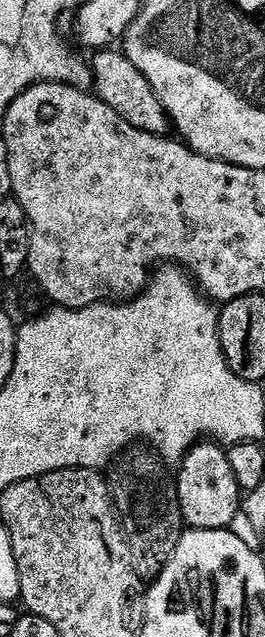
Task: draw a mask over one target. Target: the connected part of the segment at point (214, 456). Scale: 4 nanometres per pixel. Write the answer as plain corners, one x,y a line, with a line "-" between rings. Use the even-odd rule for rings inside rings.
197,443
193,445
192,450
180,462
178,472
175,474
174,480
185,526
188,529
205,529
206,531
231,527
236,516
242,511
242,491
238,487
238,479
234,479
234,471
230,468
230,459
225,446
219,443

